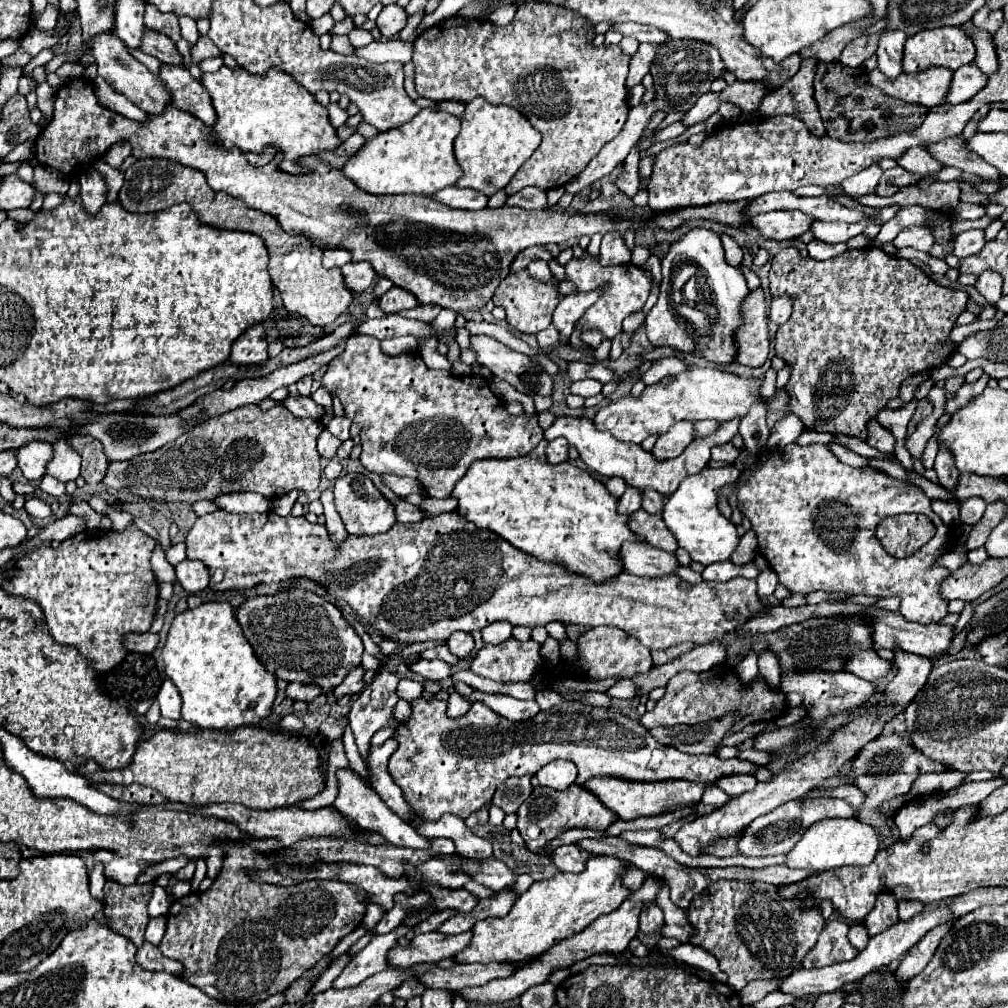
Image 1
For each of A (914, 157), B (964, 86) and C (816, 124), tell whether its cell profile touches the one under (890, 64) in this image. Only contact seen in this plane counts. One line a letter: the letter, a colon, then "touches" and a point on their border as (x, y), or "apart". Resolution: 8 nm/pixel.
A: apart
B: apart
C: apart

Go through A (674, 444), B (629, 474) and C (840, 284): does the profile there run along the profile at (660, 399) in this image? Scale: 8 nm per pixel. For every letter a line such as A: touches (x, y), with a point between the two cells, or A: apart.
A: touches (677, 422)
B: touches (612, 435)
C: touches (789, 399)

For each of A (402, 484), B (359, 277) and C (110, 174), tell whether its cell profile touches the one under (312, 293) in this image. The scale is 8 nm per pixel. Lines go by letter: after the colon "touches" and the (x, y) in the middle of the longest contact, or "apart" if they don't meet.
A: apart
B: touches (345, 282)
C: touches (121, 186)

